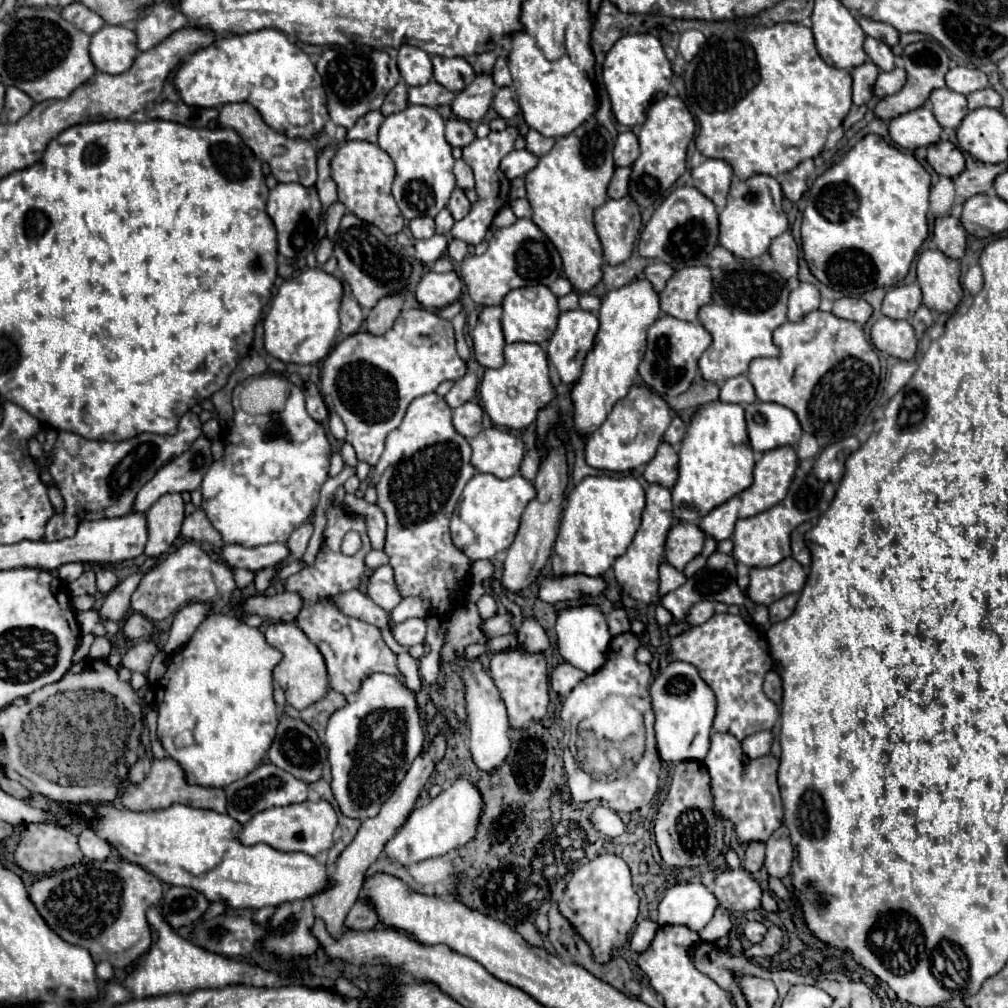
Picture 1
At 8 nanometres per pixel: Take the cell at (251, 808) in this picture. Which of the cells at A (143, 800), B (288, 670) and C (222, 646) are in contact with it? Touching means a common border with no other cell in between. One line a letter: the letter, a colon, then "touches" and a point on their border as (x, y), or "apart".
A: touches (225, 801)
B: apart
C: touches (245, 776)

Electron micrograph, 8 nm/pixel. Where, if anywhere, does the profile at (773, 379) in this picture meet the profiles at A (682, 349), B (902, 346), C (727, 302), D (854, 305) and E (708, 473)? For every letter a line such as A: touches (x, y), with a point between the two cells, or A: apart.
A: apart
B: touches (870, 343)
C: touches (773, 343)
D: touches (847, 319)
E: apart

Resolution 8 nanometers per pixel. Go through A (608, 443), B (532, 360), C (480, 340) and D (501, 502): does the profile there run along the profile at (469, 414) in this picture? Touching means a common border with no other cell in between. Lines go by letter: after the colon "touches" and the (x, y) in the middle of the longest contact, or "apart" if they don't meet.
A: apart
B: touches (482, 408)
C: apart
D: apart

